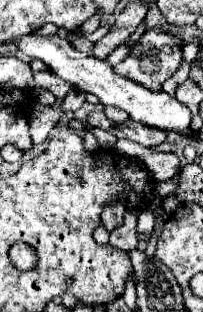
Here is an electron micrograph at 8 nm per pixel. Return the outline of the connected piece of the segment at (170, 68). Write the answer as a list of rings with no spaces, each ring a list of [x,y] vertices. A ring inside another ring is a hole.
[[[150,29],[114,71],[146,89],[162,91],[162,83],[180,67],[180,63],[182,47],[164,29]]]

